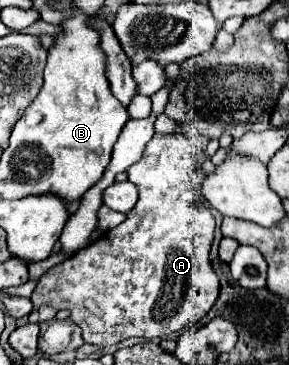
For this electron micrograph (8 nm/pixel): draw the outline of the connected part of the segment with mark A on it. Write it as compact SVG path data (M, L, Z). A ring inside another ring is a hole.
M156 133L140 161L136 161L132 167L126 169L126 175L128 175L128 181L132 181L136 187L138 187L138 203L132 211L126 213L126 221L120 223L118 227L106 231L100 239L96 239L94 243L90 243L88 247L80 249L78 253L74 253L72 257L68 257L66 261L62 261L60 265L48 269L40 279L38 279L38 285L30 297L34 309L40 309L42 305L48 305L48 307L54 307L56 311L60 309L66 309L70 311L70 319L82 329L82 335L84 335L84 341L86 343L92 343L92 345L100 345L100 347L106 347L106 345L114 345L114 343L120 343L128 337L146 337L146 339L154 339L154 337L166 337L170 333L176 333L180 331L182 327L186 325L192 325L196 321L200 321L214 305L214 299L218 299L218 275L214 273L212 265L210 265L210 259L208 259L208 253L210 253L210 245L212 245L212 237L214 237L214 217L210 213L210 207L208 203L204 201L202 197L202 191L200 187L194 183L194 175L196 175L196 149L194 149L194 143L184 135L184 133L168 133L168 135L160 135Z

